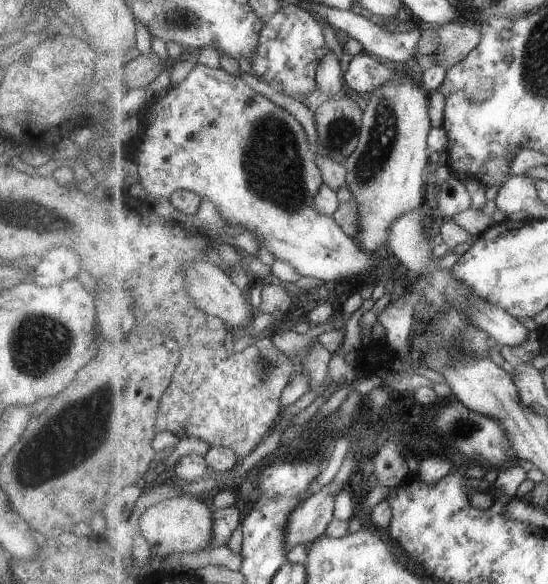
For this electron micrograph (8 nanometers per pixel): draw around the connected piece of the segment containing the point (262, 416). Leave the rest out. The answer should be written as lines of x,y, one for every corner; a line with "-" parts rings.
263,337
261,339
255,339
254,342
246,347
242,352
228,352
224,347
218,348
208,348
208,347
198,347
198,348
187,348
183,349
181,352
181,361
176,369
173,376
173,381
170,383
168,389
165,390
164,396
161,400
161,406
158,413
157,429
159,432
162,430
167,430
178,437
198,437
205,441
209,446
220,445
223,447
228,447
234,449
240,456
244,458
248,456
262,440
264,440
272,430
274,425
274,420
280,416
280,412
283,411
282,406
282,396
285,392
285,388
294,380
292,377
292,372
296,370
296,367
292,361
286,356
275,344
272,342
270,337

